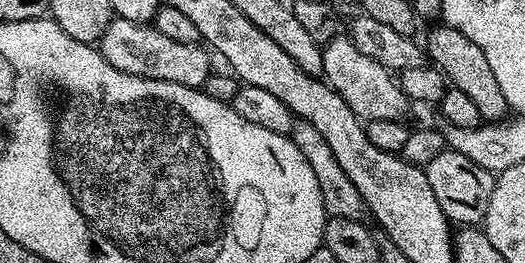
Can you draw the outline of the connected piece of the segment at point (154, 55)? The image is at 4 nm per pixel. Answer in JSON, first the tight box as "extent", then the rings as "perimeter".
{"extent":[96,17,212,89],"perimeter":[[[115,17],[112,23],[108,23],[108,31],[104,31],[102,38],[96,42],[96,48],[108,63],[112,63],[112,67],[116,67],[116,71],[140,75],[144,79],[180,83],[184,87],[202,89],[212,72],[211,54],[201,44],[176,43],[173,39],[160,35],[153,24],[128,23],[128,19]]]}

